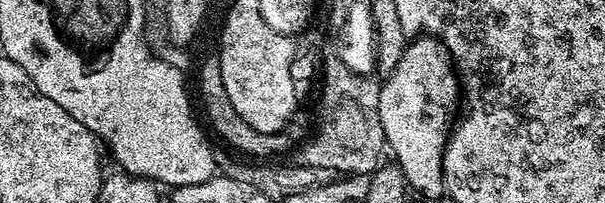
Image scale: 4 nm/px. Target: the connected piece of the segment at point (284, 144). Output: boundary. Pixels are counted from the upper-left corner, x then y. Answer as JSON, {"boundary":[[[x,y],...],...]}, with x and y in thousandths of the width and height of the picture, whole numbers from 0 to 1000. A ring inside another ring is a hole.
{"boundary":[[[349,276],[337,296],[336,330],[329,345],[329,384],[336,404],[342,404],[336,424],[336,542],[342,557],[350,631],[377,700],[369,695],[383,744],[415,788],[455,788],[463,773],[460,759],[474,759],[481,734],[483,754],[509,675],[511,621],[507,640],[507,601],[504,586],[494,581],[496,571],[483,576],[481,596],[458,650],[425,650],[425,631],[405,611],[405,591],[398,591],[392,532],[385,532],[385,512],[379,512],[379,473],[369,419],[357,414],[364,399],[360,281]]]}

